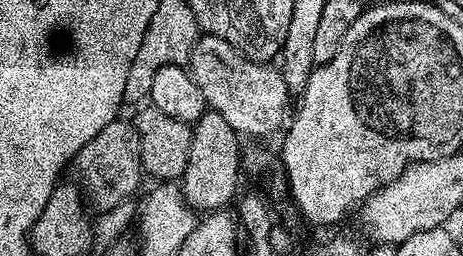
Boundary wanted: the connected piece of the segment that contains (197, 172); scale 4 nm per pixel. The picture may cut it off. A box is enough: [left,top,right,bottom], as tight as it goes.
[180,109,242,212]

